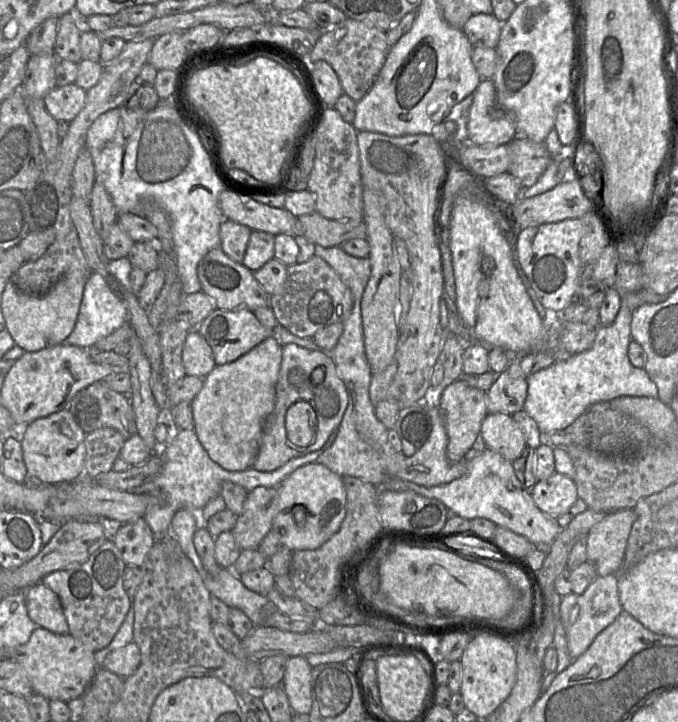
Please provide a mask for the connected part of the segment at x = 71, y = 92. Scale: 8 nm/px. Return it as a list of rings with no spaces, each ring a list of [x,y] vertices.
[[[71,83],[55,86],[43,97],[48,113],[56,121],[70,122],[83,108],[86,90]]]

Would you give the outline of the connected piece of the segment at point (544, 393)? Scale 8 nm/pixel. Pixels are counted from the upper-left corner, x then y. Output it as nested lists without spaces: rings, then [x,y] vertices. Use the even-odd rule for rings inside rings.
[[[621,298],[615,320],[597,327],[592,346],[579,354],[559,357],[555,363],[527,377],[527,397],[523,409],[537,423],[544,435],[568,427],[589,406],[610,401],[620,396],[658,398],[658,388],[645,368],[637,368],[629,360],[628,345],[631,341],[632,310]]]

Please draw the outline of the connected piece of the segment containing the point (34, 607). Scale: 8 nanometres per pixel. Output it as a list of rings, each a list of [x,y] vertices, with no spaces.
[[[40,581],[26,590],[25,599],[28,615],[38,627],[61,635],[69,633],[61,601],[49,587]]]

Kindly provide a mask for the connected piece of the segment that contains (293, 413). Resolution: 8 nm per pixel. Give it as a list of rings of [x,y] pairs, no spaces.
[[[296,402],[289,407],[285,417],[288,440],[299,447],[307,447],[315,440],[317,417],[307,402]]]

